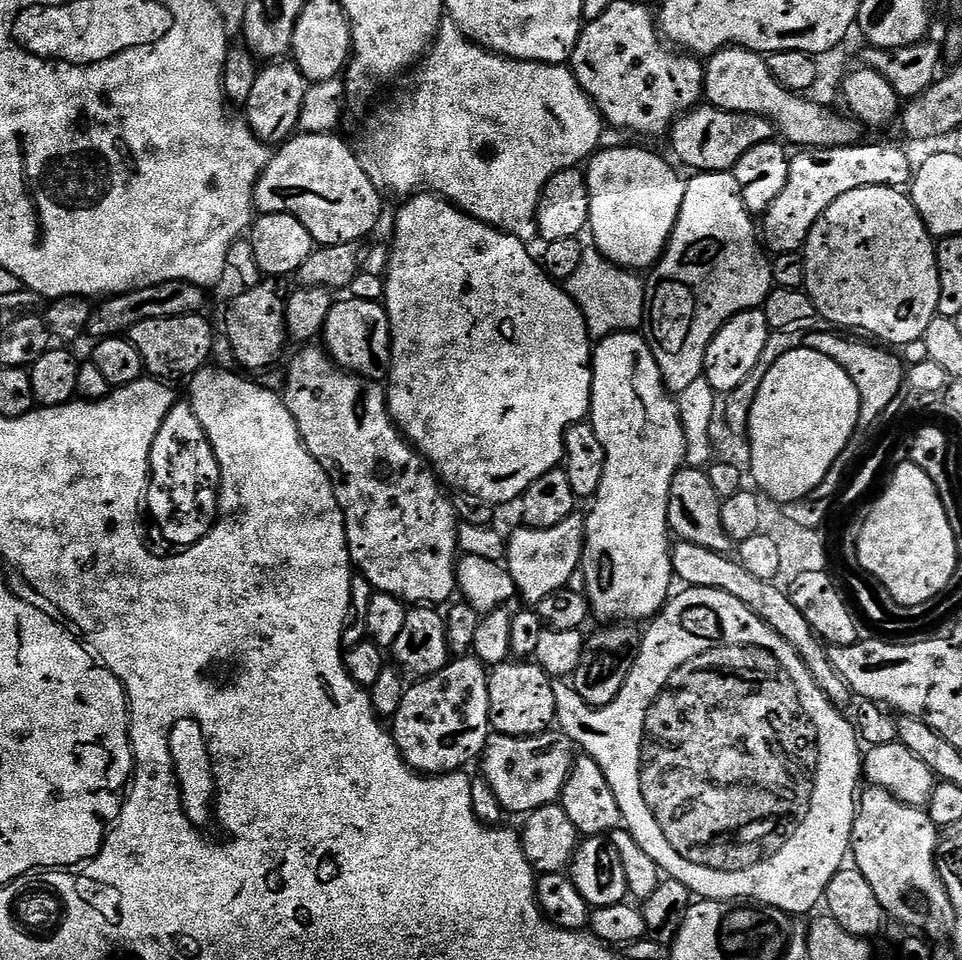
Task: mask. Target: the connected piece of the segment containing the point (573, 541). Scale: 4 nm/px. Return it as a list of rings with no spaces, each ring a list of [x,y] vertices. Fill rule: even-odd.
[[[574,514],[566,522],[549,528],[519,526],[513,530],[512,537],[507,537],[506,569],[525,605],[538,605],[542,598],[567,589],[570,574],[577,572],[584,559],[584,521],[583,515]]]

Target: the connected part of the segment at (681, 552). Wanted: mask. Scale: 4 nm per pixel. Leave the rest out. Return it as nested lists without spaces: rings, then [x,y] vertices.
[[[685,540],[673,543],[672,570],[675,579],[679,583],[681,580],[681,585],[690,588],[722,590],[726,594],[730,594],[730,598],[738,598],[738,602],[742,602],[751,612],[758,614],[758,618],[762,618],[762,622],[766,622],[782,639],[790,642],[790,646],[794,646],[794,650],[810,670],[816,685],[831,698],[833,704],[844,706],[848,696],[850,697],[848,684],[840,677],[838,670],[834,670],[828,657],[828,648],[816,635],[810,622],[806,622],[803,614],[794,607],[794,602],[790,602],[787,591],[781,585],[779,588],[779,583],[763,580],[755,574],[750,574],[750,570],[746,570],[746,566],[742,566],[739,559],[733,558],[731,555],[706,550],[706,546],[698,546],[694,542]]]

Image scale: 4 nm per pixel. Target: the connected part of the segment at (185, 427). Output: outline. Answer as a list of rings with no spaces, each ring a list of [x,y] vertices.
[[[178,400],[172,405],[159,427],[151,447],[148,467],[148,483],[145,491],[145,505],[156,522],[163,538],[176,548],[192,547],[213,527],[219,512],[220,467],[216,455],[205,436],[203,421],[194,414],[189,401]]]

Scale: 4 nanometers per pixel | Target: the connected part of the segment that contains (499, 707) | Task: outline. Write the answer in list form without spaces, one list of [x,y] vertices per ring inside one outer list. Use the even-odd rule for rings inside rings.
[[[505,662],[488,673],[490,714],[488,722],[493,733],[501,736],[537,736],[557,723],[554,694],[556,684],[535,662]]]

